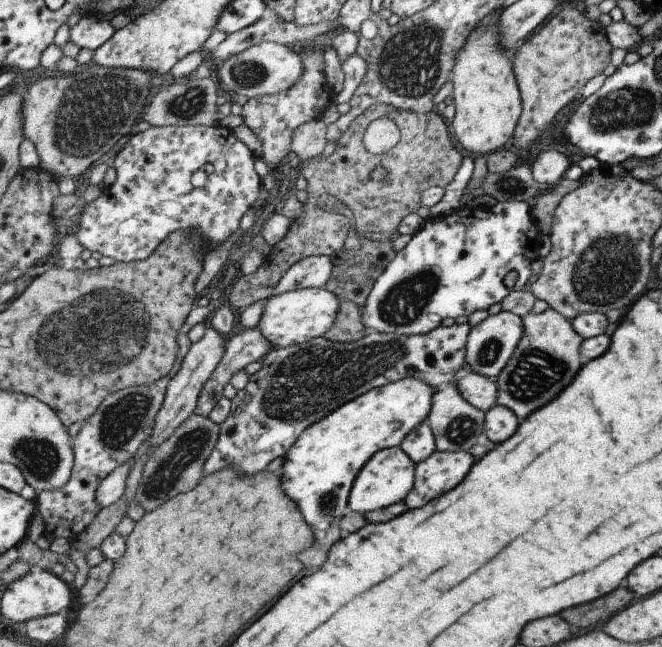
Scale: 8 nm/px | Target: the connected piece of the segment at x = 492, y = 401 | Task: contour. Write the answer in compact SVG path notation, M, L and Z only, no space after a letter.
M461 368L458 373L457 388L461 396L471 402L475 408L488 412L497 405L499 398L499 384L497 379L487 378L483 374L474 371L467 371Z

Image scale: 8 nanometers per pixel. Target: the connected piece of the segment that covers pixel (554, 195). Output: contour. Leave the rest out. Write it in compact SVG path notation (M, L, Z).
M563 178L555 184L555 188L544 192L532 203L534 218L541 235L551 235L557 204L565 194L575 190L579 183L580 181L571 181Z

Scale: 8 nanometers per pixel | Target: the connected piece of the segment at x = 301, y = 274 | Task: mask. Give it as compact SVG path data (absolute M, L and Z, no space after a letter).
M313 255L295 264L275 286L275 294L325 287L331 279L335 256Z

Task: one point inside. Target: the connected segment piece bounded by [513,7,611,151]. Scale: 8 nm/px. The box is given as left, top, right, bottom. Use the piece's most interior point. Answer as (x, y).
(549, 70)

